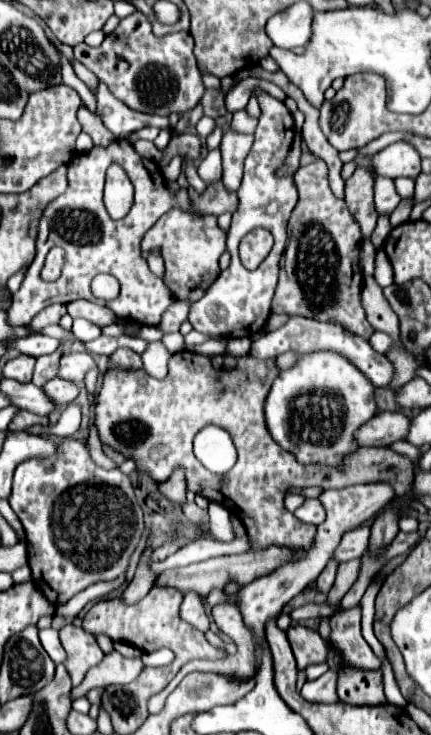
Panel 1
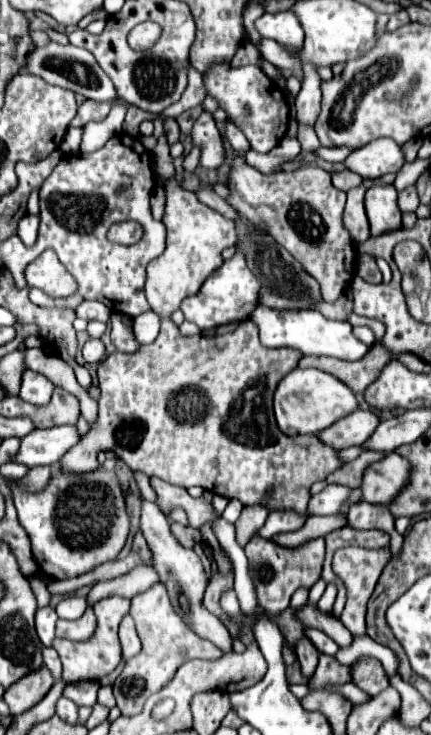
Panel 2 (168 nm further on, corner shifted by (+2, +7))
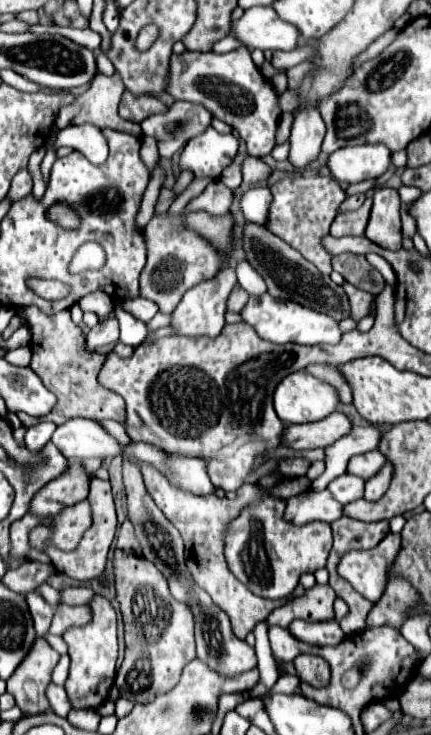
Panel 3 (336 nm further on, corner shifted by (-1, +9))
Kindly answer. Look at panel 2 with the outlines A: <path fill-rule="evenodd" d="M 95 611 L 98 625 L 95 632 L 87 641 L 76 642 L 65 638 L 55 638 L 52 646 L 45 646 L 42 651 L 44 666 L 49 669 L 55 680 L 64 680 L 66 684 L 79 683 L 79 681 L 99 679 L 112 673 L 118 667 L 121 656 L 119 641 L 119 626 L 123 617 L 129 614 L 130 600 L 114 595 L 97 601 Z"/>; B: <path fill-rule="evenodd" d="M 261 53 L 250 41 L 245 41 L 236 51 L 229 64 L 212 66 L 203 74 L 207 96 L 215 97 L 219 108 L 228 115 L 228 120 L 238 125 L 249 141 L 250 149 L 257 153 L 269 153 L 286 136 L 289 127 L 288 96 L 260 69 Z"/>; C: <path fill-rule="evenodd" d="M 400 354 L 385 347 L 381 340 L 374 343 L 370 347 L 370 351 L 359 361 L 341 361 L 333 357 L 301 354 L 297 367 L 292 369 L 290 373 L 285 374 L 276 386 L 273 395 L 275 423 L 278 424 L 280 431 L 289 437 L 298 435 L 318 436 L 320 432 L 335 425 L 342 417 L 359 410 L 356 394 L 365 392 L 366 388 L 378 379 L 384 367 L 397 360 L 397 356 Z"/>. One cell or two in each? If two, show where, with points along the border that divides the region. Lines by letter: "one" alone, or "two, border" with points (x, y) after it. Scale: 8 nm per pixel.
A: two, border (50, 646), (57, 653), (62, 665), (62, 679)
B: two, border (228, 65), (236, 67), (239, 65), (255, 64), (259, 68)
C: two, border (297, 366), (325, 370), (340, 379), (355, 394)

